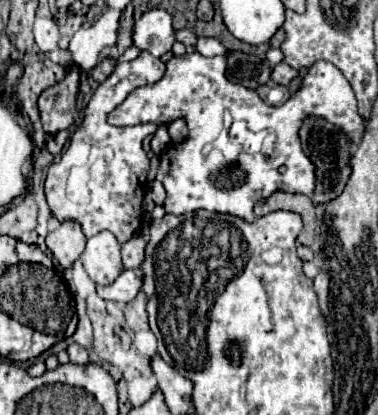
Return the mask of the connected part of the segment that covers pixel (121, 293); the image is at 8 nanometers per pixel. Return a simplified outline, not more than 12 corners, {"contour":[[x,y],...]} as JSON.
{"contour":[[125,270],[111,286],[97,286],[103,300],[131,302],[143,278]]}

